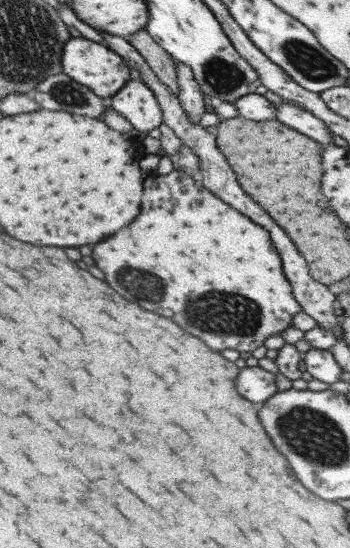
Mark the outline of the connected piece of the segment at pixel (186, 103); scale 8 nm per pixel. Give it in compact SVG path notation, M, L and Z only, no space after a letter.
M170 55L170 59L176 66L176 76L178 76L179 92L177 98L184 111L188 113L188 118L192 123L200 125L204 108L204 94L200 88L200 83L194 78L194 71L190 67L175 59Z

